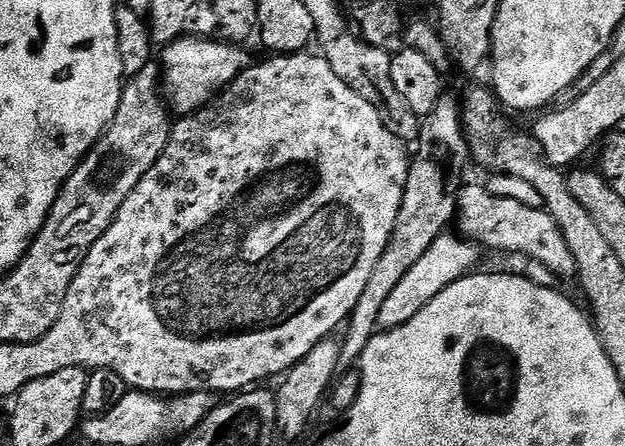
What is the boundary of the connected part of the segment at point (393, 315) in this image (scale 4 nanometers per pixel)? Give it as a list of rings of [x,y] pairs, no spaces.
[[[453,235],[438,236],[432,246],[425,251],[424,256],[404,275],[400,284],[393,287],[392,294],[385,299],[384,306],[380,309],[379,329],[399,328],[404,322],[416,318],[416,314],[420,314],[420,310],[424,306],[428,306],[428,302],[432,302],[432,298],[436,298],[436,294],[440,294],[448,286],[461,280],[463,276],[467,275],[468,270],[473,269],[470,267],[478,260],[479,245],[461,235]]]

